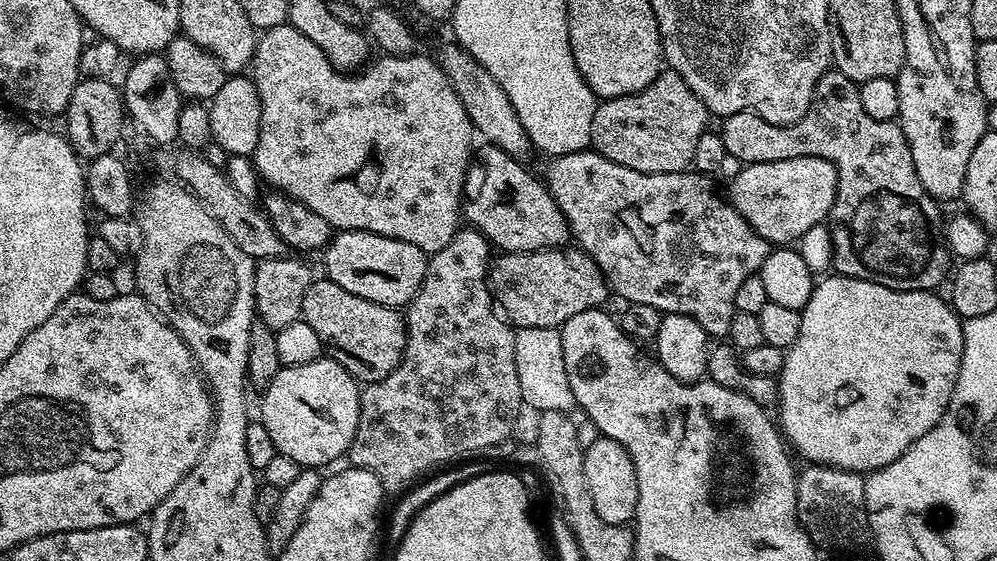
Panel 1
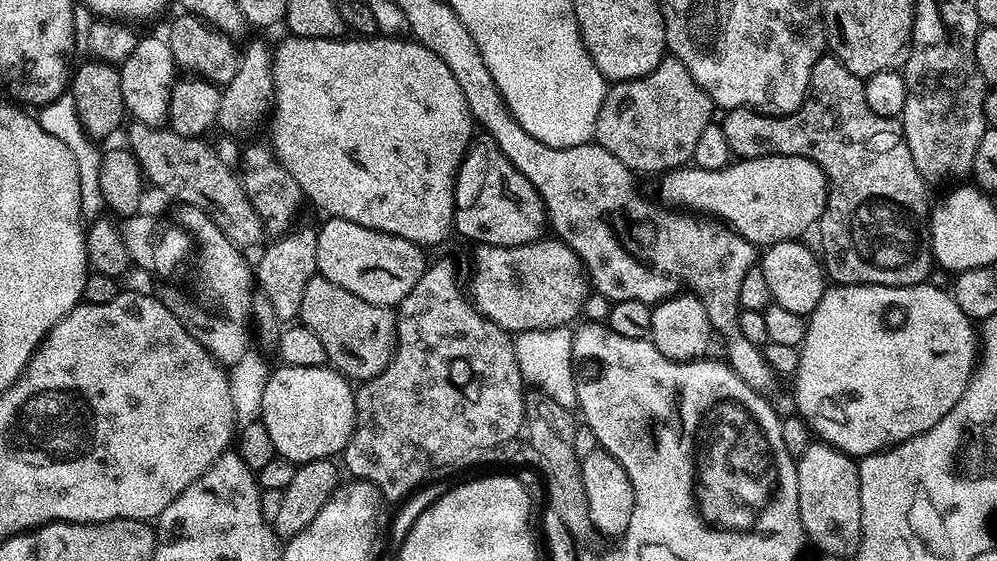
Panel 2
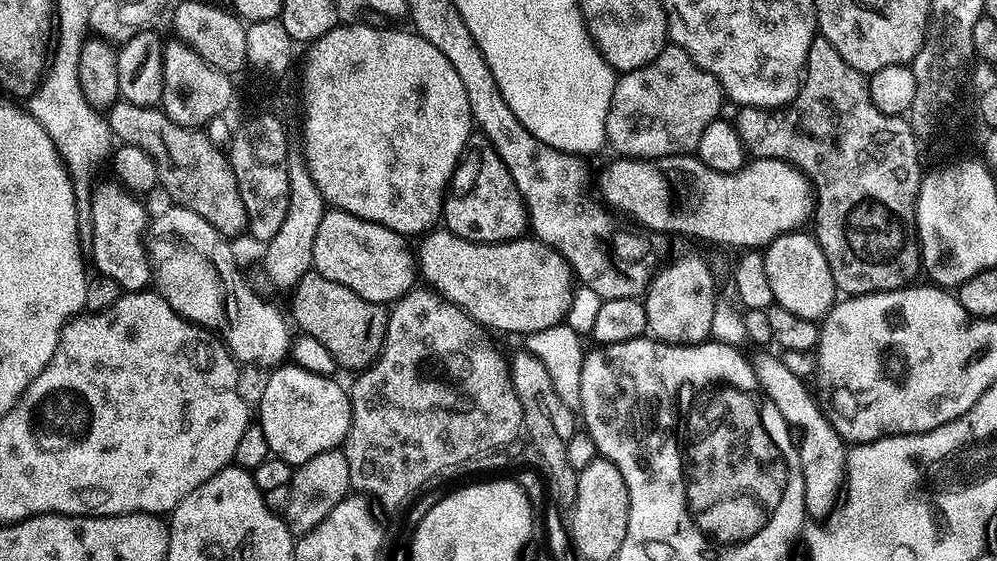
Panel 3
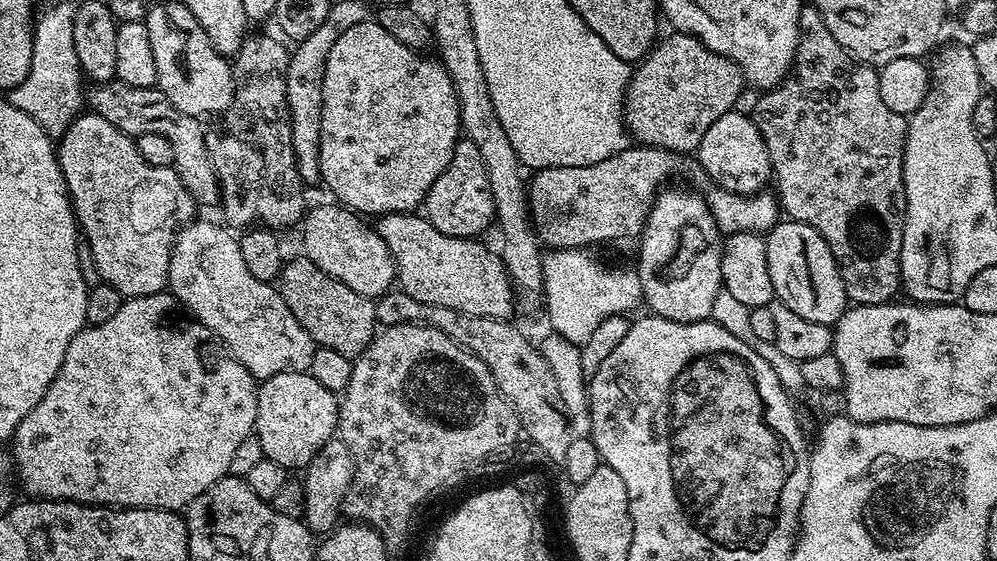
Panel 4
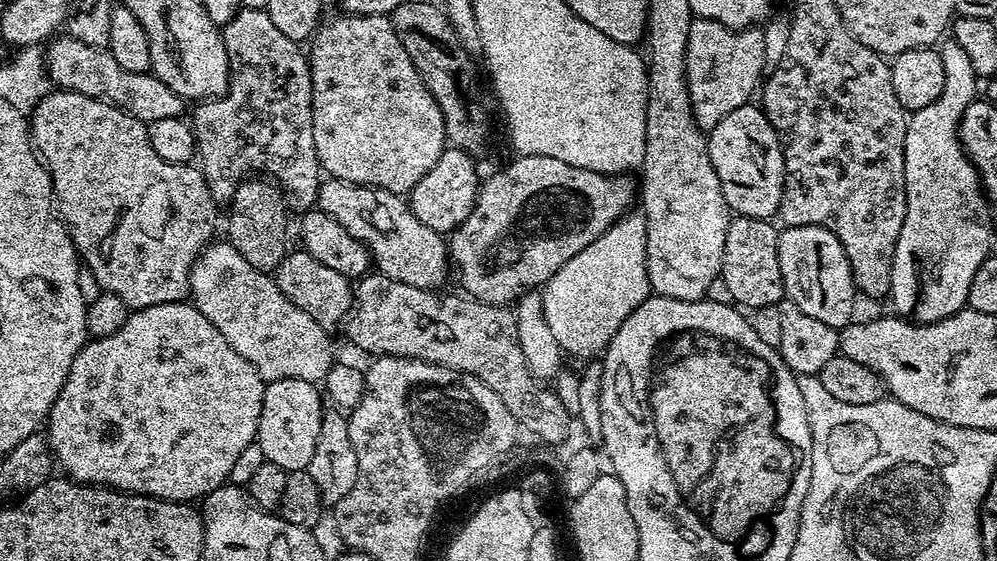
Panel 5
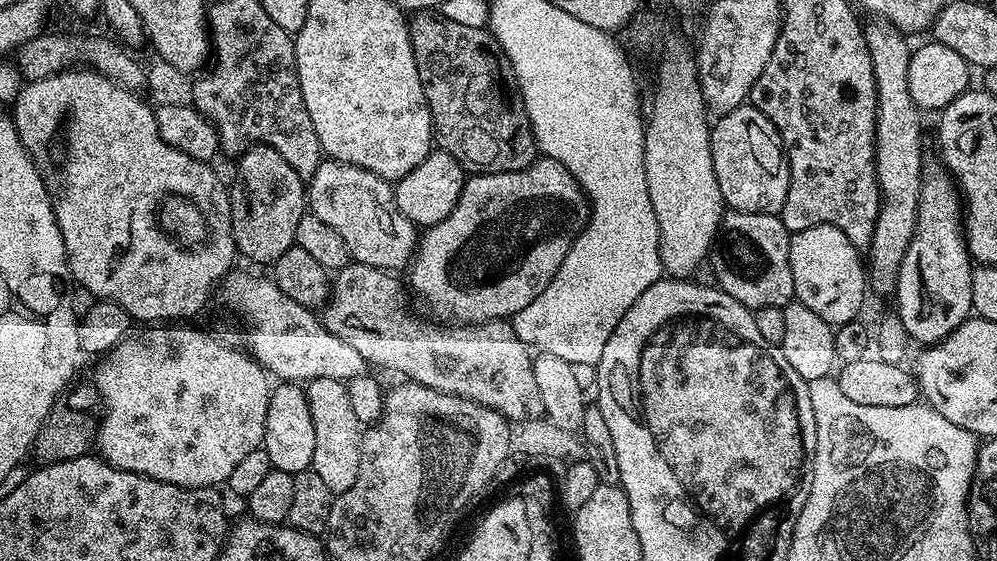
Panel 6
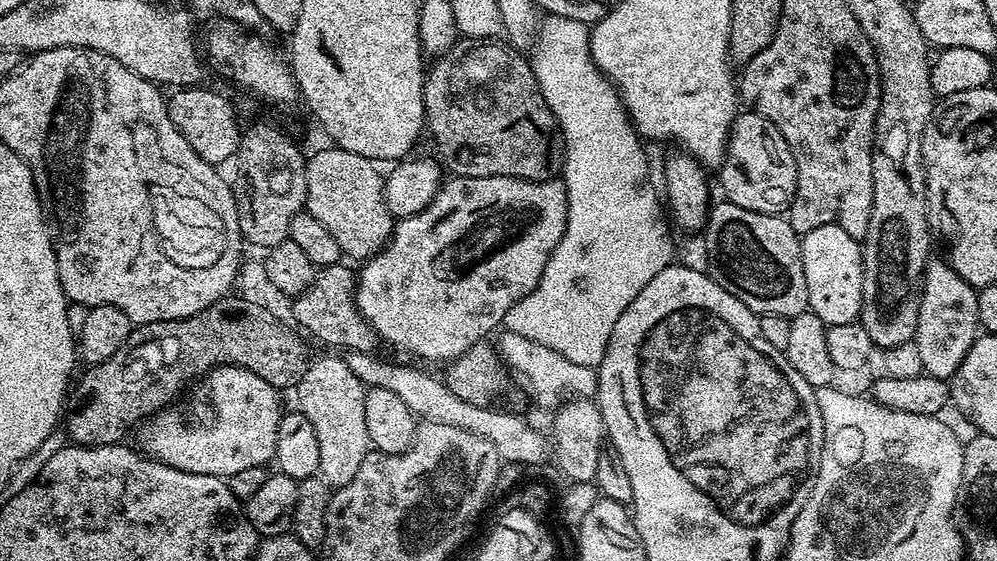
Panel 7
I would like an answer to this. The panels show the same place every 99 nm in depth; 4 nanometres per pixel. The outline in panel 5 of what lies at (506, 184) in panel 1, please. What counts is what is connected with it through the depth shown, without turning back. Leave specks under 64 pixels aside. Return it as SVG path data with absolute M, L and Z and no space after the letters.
M445 147L442 158L434 162L430 174L414 186L410 193L410 207L414 218L422 222L422 226L430 226L430 230L441 234L451 234L456 231L458 225L466 222L470 216L470 210L474 210L476 195L480 193L482 176L476 173L477 161L460 148Z

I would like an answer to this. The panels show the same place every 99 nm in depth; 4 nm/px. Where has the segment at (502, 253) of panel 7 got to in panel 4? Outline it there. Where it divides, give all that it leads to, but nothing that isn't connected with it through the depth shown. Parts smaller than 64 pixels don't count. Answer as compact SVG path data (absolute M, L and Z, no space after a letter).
M642 144L624 148L618 154L614 154L610 158L602 158L602 162L594 162L590 166L552 166L539 169L533 175L536 177L530 180L527 185L528 206L535 232L545 245L548 243L552 247L552 250L588 250L591 249L591 244L608 244L611 240L624 240L627 236L632 236L632 238L639 237L644 230L644 223L648 220L652 204L656 201L656 197L660 195L665 185L669 183L668 176L674 175L675 172L687 170L688 164L684 160L687 159L681 153L667 152L664 148L651 148L648 144Z

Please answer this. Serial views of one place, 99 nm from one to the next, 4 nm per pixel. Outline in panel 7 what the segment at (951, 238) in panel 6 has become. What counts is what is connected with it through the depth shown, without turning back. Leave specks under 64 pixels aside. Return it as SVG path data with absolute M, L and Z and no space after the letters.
M932 258L925 264L914 341L918 346L921 366L927 375L947 381L962 364L962 358L966 358L981 331L976 294L977 289L967 284L950 267L947 259Z

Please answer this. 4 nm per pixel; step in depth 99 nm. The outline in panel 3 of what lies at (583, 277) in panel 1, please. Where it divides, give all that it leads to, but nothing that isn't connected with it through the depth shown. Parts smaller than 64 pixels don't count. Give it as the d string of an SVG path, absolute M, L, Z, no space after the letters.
M447 230L436 231L429 231L419 241L420 249L415 249L414 261L419 279L425 280L428 283L425 285L441 299L458 306L471 320L485 329L493 328L496 332L527 334L565 323L568 304L574 295L574 273L562 254L555 252L549 244L543 244L535 238L505 240L503 244L475 244L466 238L458 238Z

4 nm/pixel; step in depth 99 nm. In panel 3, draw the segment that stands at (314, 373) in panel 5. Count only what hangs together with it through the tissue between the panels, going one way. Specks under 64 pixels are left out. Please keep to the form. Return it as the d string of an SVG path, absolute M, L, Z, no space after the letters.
M168 206L161 216L153 215L146 233L146 243L152 262L152 284L170 306L193 324L215 330L228 351L241 364L260 366L263 370L279 367L291 351L292 333L287 317L272 304L273 301L260 296L249 288L248 279L243 269L236 265L236 256L232 253L231 243L226 242L206 218L194 214L194 210L186 210L179 206Z

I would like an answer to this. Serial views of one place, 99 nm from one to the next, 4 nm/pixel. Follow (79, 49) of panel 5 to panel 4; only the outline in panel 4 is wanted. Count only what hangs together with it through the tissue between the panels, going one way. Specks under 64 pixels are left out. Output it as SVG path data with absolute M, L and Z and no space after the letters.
M114 79L103 81L97 88L100 89L90 96L91 111L106 118L106 122L118 126L118 130L127 132L133 138L142 135L143 132L162 134L162 138L166 138L166 142L170 142L174 150L172 167L180 175L180 181L186 186L186 190L197 205L215 205L221 199L219 178L207 154L206 128L200 125L203 123L197 117L182 114L182 110L174 110L166 94L162 94L156 86L139 88Z

